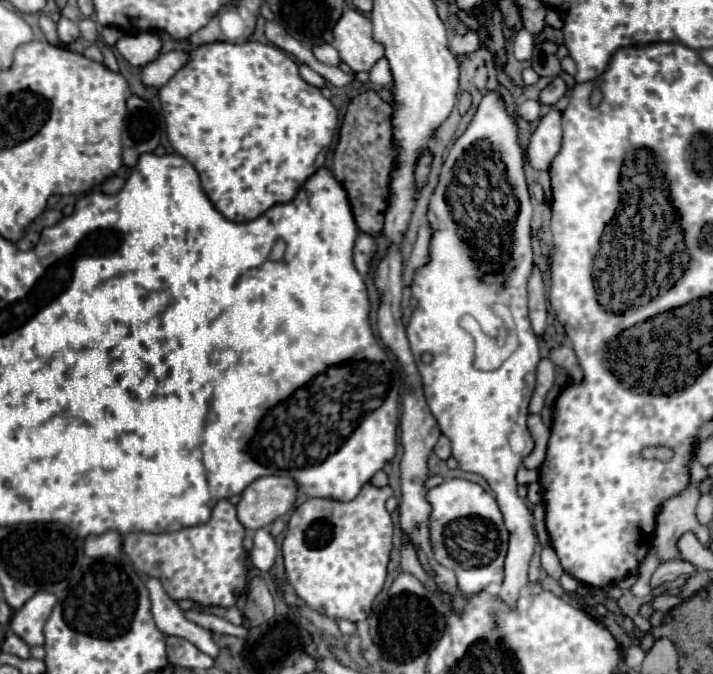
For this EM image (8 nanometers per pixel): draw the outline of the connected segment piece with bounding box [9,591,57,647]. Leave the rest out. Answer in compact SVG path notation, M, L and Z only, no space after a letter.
M37 591L11 619L11 629L27 645L43 645L43 625L49 619L57 597L47 591Z

